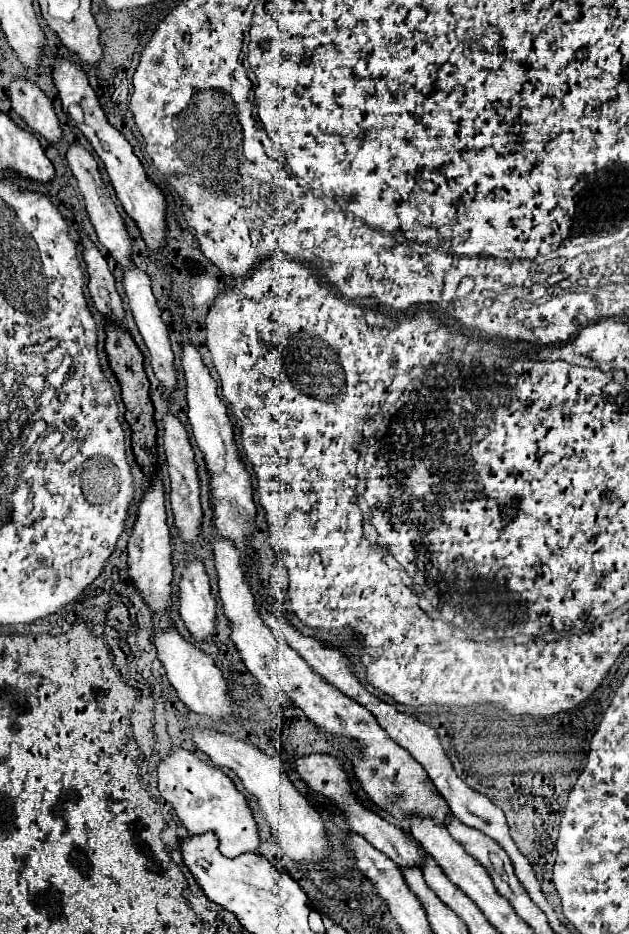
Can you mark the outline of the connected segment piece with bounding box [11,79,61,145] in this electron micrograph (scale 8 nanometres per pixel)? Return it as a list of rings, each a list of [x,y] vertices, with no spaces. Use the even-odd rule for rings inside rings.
[[[17,79],[11,83],[11,103],[13,111],[25,121],[25,125],[45,137],[51,145],[61,141],[59,119],[53,111],[47,95],[31,81]]]

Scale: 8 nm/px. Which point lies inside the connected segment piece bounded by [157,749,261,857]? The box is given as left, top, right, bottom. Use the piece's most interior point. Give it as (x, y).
(205, 799)

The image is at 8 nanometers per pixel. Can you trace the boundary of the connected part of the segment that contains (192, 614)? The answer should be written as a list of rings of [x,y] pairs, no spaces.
[[[191,559],[179,583],[179,615],[195,641],[211,641],[217,625],[215,599],[203,563]]]

